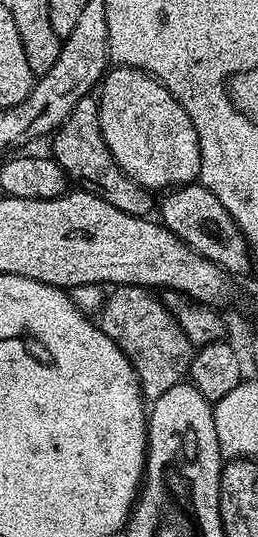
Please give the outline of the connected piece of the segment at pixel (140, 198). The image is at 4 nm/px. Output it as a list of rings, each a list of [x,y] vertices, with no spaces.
[[[87,97],[76,101],[72,113],[54,132],[52,142],[54,142],[52,158],[75,188],[108,201],[108,205],[116,205],[116,209],[120,209],[120,213],[146,217],[151,214],[150,210],[153,207],[155,210],[155,196],[147,188],[132,181],[132,177],[128,177],[124,173],[124,169],[120,169],[120,165],[116,165],[112,153],[104,141],[104,133],[100,129],[97,98]]]

